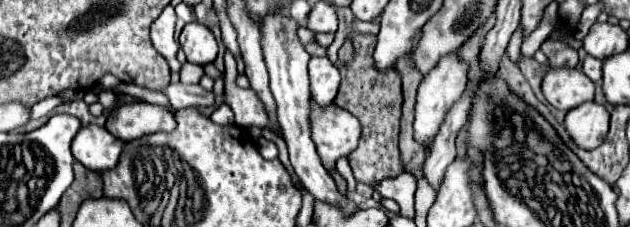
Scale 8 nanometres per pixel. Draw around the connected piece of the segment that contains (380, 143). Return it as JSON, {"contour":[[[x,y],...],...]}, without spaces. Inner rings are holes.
{"contour":[[[354,34],[354,58],[350,62],[338,60],[334,66],[342,74],[342,84],[338,96],[334,100],[336,106],[346,108],[354,114],[362,124],[362,136],[358,148],[348,156],[352,166],[354,178],[364,184],[374,184],[384,178],[396,178],[402,174],[402,162],[398,152],[398,122],[400,122],[400,108],[402,108],[402,86],[400,74],[390,70],[382,76],[372,64],[372,52],[376,46],[376,36],[370,34]]]}

